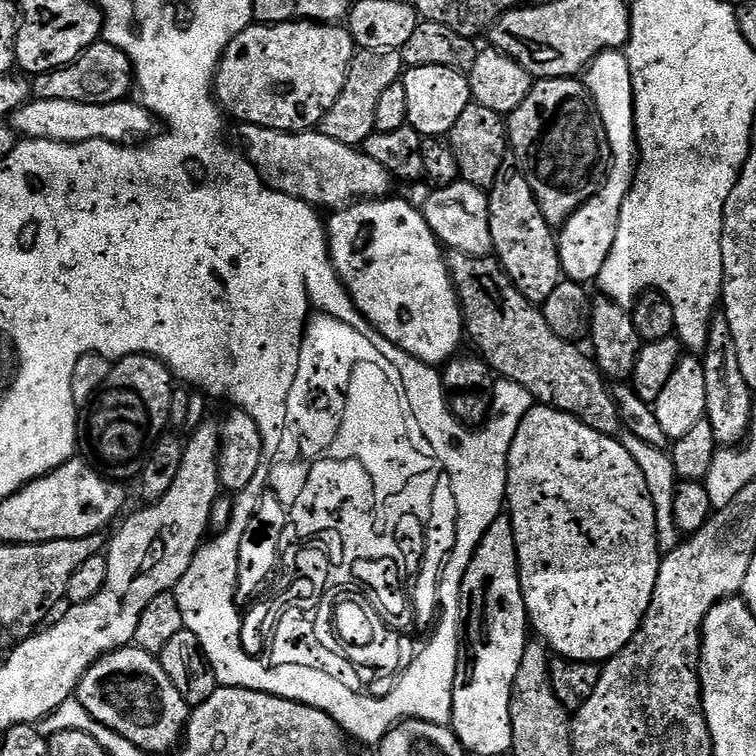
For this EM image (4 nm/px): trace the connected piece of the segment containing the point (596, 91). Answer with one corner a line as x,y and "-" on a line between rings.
620,50
603,52
588,65
582,80
596,104
598,114
602,118
602,126
606,126
606,138
612,151
612,162
604,180
602,198
586,201
558,232
561,273
575,284
587,285
588,280
595,281
599,277
602,266
606,266
606,258
614,246
620,205
632,189
634,173
638,167
638,149
632,109
632,79
625,53

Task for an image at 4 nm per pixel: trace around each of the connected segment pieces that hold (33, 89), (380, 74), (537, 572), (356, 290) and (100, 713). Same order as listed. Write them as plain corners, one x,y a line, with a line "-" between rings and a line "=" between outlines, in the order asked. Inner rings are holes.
107,42
91,44
74,62
64,68
56,68
53,72
39,73
30,84
30,92
35,99
87,104
113,104
129,99
133,88
134,77
130,58
125,52
118,50
118,46
=
357,51
356,57
348,68
346,86
342,86
342,94
338,94
338,102
330,106
330,110
318,125
318,130
326,134
326,138
334,138
334,142
363,145
366,138
376,131
374,118
378,115
378,101
382,94
401,79
406,65
399,52
366,52
=
532,407
530,414
522,418
522,426
518,426
518,434
512,436
512,442
507,445
506,453
508,455
506,515
512,520
514,526
520,585
526,602
531,631
543,640
557,657
566,660
607,662
618,655
640,629
640,624
644,621
644,615
652,601
660,569
662,553
660,544
656,541
656,508
652,504
651,494
648,493
646,478
642,470
638,470
638,462
630,458
630,454
617,437
598,434
598,430
590,430
590,426
586,426
570,414
560,412
557,408
=
392,199
353,202
347,208
331,213
332,220
330,216
326,227
332,265
336,267
348,297
375,331
423,364
443,366
461,351
460,343
466,340
464,315
448,272
446,252
417,205
415,208
404,200
=
135,646
120,648
117,652
111,652
103,656
101,660
96,660
80,680
75,698
80,700
82,706
102,726
116,731
122,738
129,739
134,746
149,754
168,752
179,742
180,735
184,732
184,723
188,720
188,712
190,712
190,706
184,701
182,694
174,690
174,682
166,678
166,670
162,670
159,659

